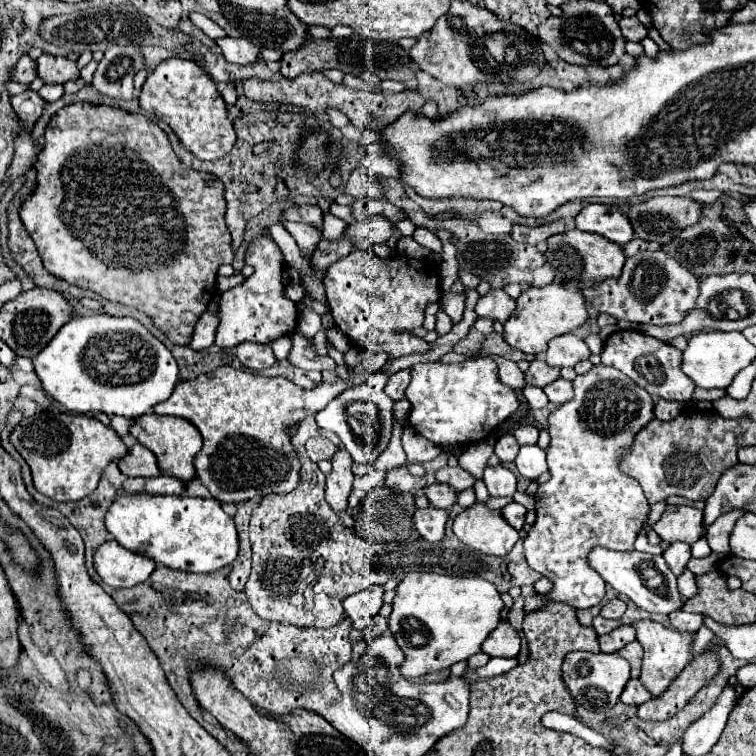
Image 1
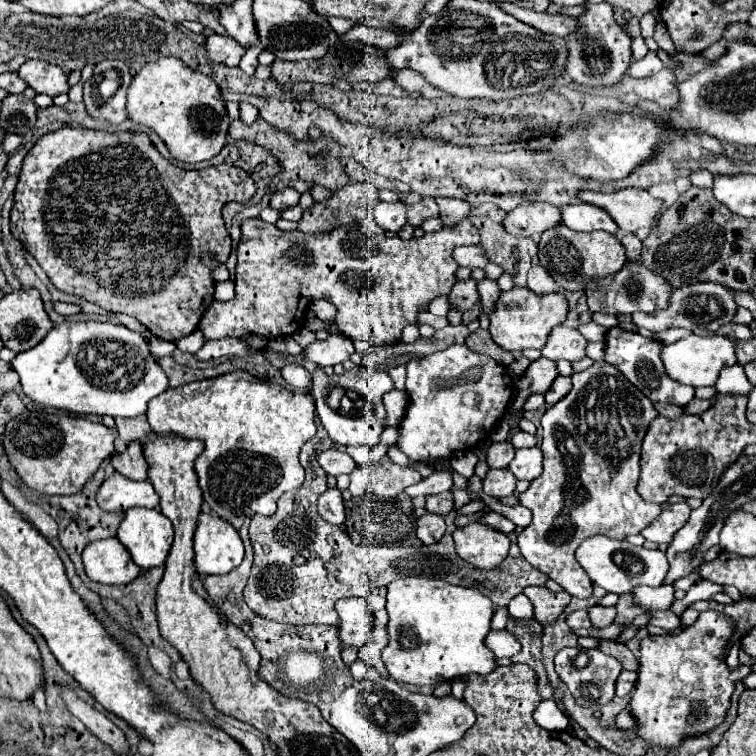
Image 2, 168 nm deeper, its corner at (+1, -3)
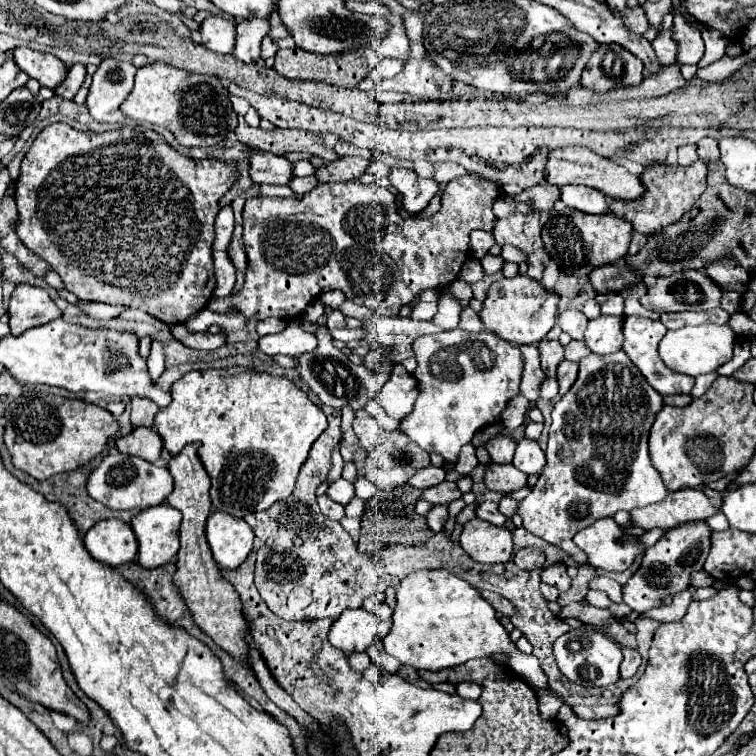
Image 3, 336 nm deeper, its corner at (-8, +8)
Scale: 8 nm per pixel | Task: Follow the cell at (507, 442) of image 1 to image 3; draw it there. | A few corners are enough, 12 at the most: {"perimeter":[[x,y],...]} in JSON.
{"perimeter":[[508,435],[494,437],[486,451],[494,463],[510,463],[516,441]]}

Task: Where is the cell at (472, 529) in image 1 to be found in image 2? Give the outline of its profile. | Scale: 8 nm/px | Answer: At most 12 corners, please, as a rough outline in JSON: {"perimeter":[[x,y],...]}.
{"perimeter":[[473,522],[453,532],[457,554],[485,570],[499,566],[507,534]]}

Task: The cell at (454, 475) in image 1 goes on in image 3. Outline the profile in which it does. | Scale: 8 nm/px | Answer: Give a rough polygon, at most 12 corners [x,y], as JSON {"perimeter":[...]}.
{"perimeter":[[428,465],[408,483],[416,489],[428,489],[442,483],[446,471]]}

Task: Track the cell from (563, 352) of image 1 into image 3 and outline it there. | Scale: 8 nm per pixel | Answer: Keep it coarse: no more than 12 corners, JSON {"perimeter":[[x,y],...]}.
{"perimeter":[[578,309],[558,315],[558,325],[572,339],[584,339],[588,319]]}

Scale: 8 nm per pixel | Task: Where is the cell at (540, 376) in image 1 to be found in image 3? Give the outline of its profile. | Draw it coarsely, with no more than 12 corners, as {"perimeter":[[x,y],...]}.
{"perimeter":[[558,341],[538,343],[540,361],[548,377],[556,377],[556,367],[564,359]]}

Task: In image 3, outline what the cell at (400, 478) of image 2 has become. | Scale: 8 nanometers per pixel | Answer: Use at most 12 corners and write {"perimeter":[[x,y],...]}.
{"perimeter":[[354,419],[368,453],[364,477],[382,491],[404,485],[430,465],[428,453],[400,429]]}

